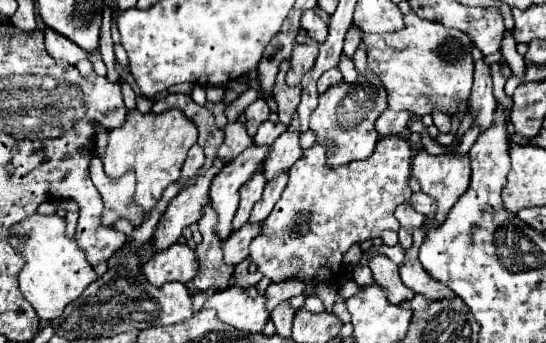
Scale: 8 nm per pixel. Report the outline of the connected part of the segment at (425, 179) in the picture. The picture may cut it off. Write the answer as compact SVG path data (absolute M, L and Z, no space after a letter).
M426 149L418 151L412 163L412 175L420 181L422 193L438 201L436 223L442 225L450 207L466 193L470 183L468 155L442 153L430 155Z

